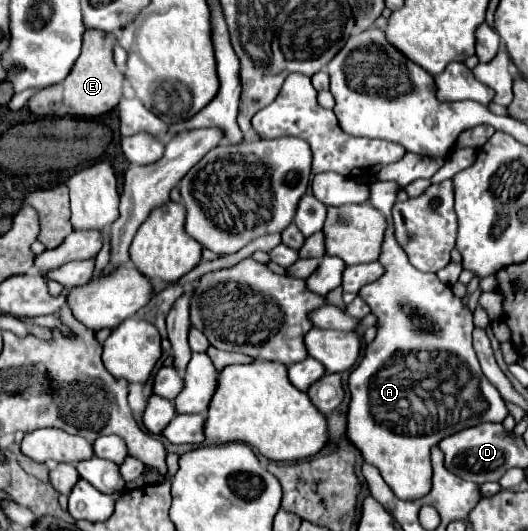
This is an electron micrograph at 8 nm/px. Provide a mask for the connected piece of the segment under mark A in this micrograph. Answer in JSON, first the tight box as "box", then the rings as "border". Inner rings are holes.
{"box":[345,182,509,500],"border":[[[395,182],[369,184],[367,204],[379,210],[387,220],[385,240],[381,244],[379,256],[379,264],[385,268],[385,272],[381,278],[371,284],[365,284],[359,290],[359,296],[369,304],[371,312],[377,316],[377,336],[369,344],[369,348],[365,348],[361,362],[349,374],[347,380],[351,400],[347,406],[345,436],[361,452],[367,464],[379,468],[383,480],[397,498],[415,500],[425,496],[431,488],[431,468],[427,468],[427,458],[431,448],[439,444],[439,440],[483,422],[503,422],[509,410],[505,406],[505,400],[499,396],[497,388],[483,376],[477,356],[473,352],[473,312],[435,274],[425,274],[413,268],[403,248],[399,248],[391,220],[395,190]]]}

